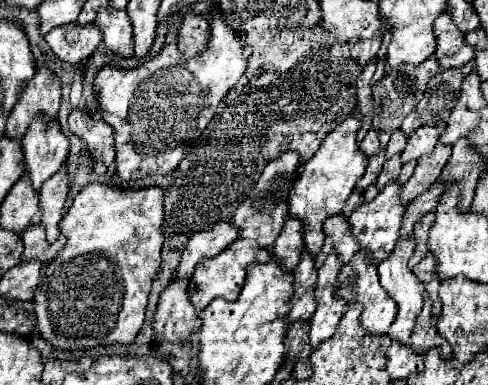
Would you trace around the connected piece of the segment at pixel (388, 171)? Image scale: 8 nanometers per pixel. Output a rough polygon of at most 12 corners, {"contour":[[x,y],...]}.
{"contour":[[393,155],[383,163],[377,177],[377,189],[383,189],[387,181],[397,179],[401,155]]}

